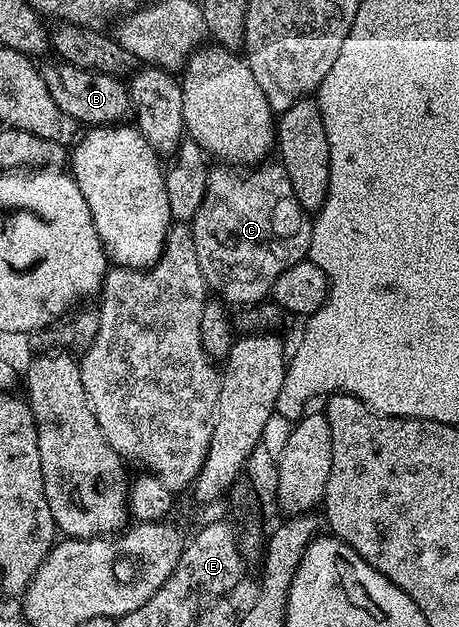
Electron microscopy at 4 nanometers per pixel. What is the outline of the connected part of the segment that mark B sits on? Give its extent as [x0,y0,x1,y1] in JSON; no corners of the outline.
[42,62,131,126]

